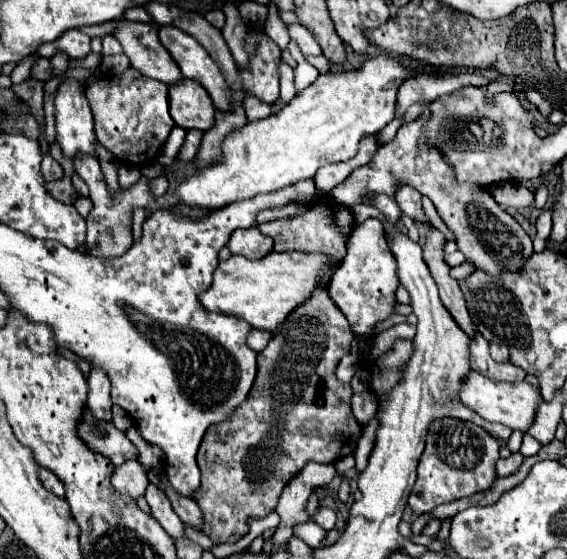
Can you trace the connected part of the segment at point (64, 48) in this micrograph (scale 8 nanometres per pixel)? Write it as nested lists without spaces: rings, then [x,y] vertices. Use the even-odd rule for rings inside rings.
[[[69,30],[65,32],[65,36],[61,36],[57,42],[53,44],[45,44],[37,50],[39,56],[45,56],[45,58],[51,58],[55,56],[57,52],[63,52],[67,54],[69,58],[85,58],[89,52],[91,52],[91,46],[89,46],[89,36],[81,30]]]

